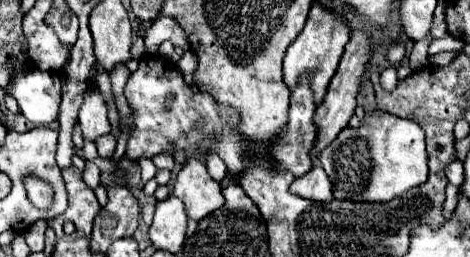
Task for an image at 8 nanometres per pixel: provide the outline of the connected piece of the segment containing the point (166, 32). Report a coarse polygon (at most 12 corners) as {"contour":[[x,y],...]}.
{"contour":[[157,18],[145,30],[145,52],[155,54],[159,44],[189,50],[183,28],[173,18]]}

